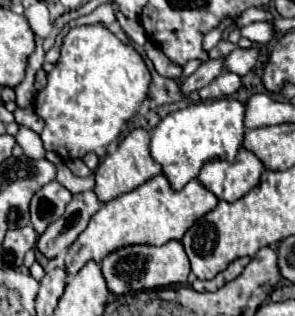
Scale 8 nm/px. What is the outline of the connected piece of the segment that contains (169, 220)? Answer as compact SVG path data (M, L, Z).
M159 174L145 182L143 186L117 196L105 206L99 208L99 212L91 218L89 226L79 234L79 238L71 244L67 258L65 258L65 268L69 274L77 274L85 262L95 260L101 262L109 252L129 246L129 244L151 244L151 246L161 246L169 240L181 240L183 234L207 212L211 212L219 204L219 198L209 192L197 178L189 182L183 190L173 190L167 176Z

